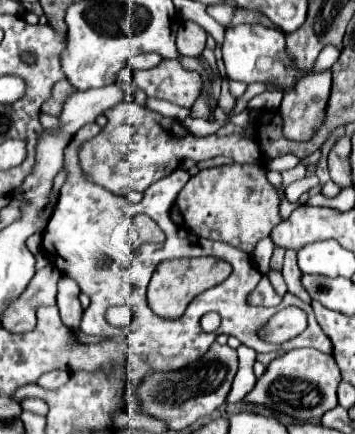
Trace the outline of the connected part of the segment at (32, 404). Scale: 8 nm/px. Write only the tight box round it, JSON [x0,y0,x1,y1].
[21,398,48,416]

